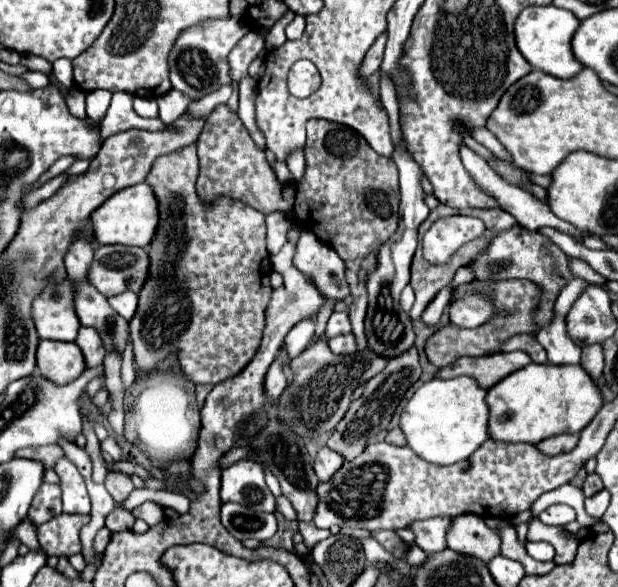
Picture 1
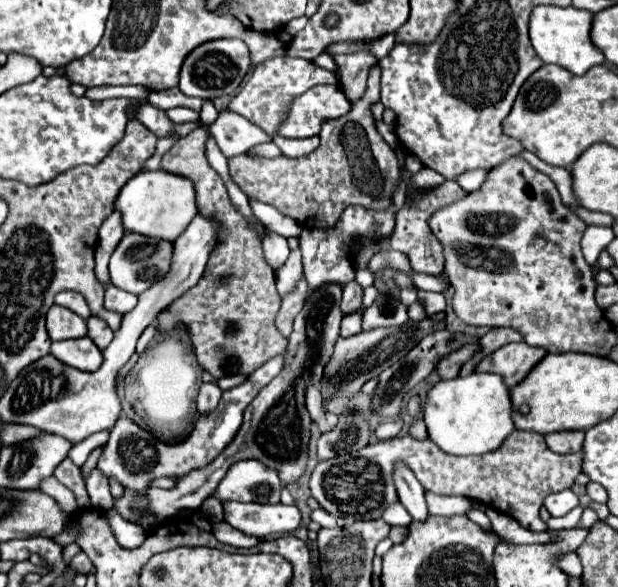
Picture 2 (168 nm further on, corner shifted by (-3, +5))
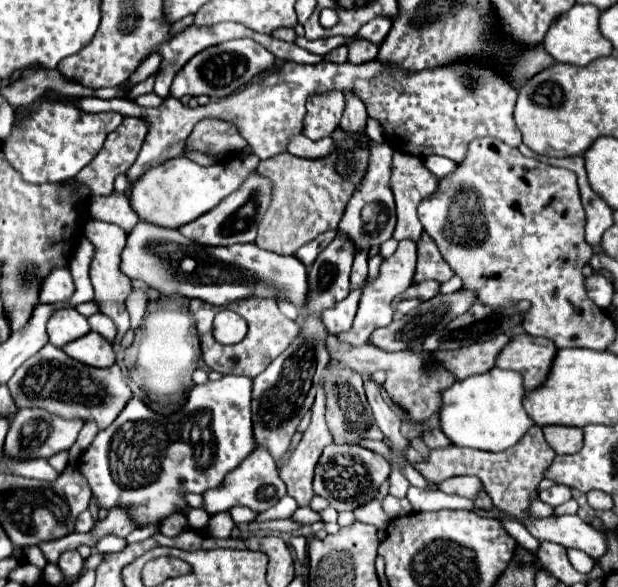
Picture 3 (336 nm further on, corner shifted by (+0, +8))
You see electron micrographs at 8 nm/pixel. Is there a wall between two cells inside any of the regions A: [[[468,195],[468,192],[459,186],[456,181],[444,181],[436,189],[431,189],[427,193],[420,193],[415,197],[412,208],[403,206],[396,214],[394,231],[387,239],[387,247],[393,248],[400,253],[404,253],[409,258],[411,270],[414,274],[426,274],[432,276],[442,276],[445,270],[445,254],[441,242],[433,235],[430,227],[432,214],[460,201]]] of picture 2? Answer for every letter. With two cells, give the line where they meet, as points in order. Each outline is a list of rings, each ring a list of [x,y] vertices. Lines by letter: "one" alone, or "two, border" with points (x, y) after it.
A: one

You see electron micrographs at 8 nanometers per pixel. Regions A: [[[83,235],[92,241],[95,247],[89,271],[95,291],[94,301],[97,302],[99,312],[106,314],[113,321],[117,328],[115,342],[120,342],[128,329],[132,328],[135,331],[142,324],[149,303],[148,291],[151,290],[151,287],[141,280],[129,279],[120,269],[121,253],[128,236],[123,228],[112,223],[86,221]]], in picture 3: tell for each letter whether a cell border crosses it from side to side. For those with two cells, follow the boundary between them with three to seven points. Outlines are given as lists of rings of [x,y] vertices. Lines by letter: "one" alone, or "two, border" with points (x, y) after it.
A: two, border (131, 280), (129, 282), (131, 289), (124, 301), (131, 327)

